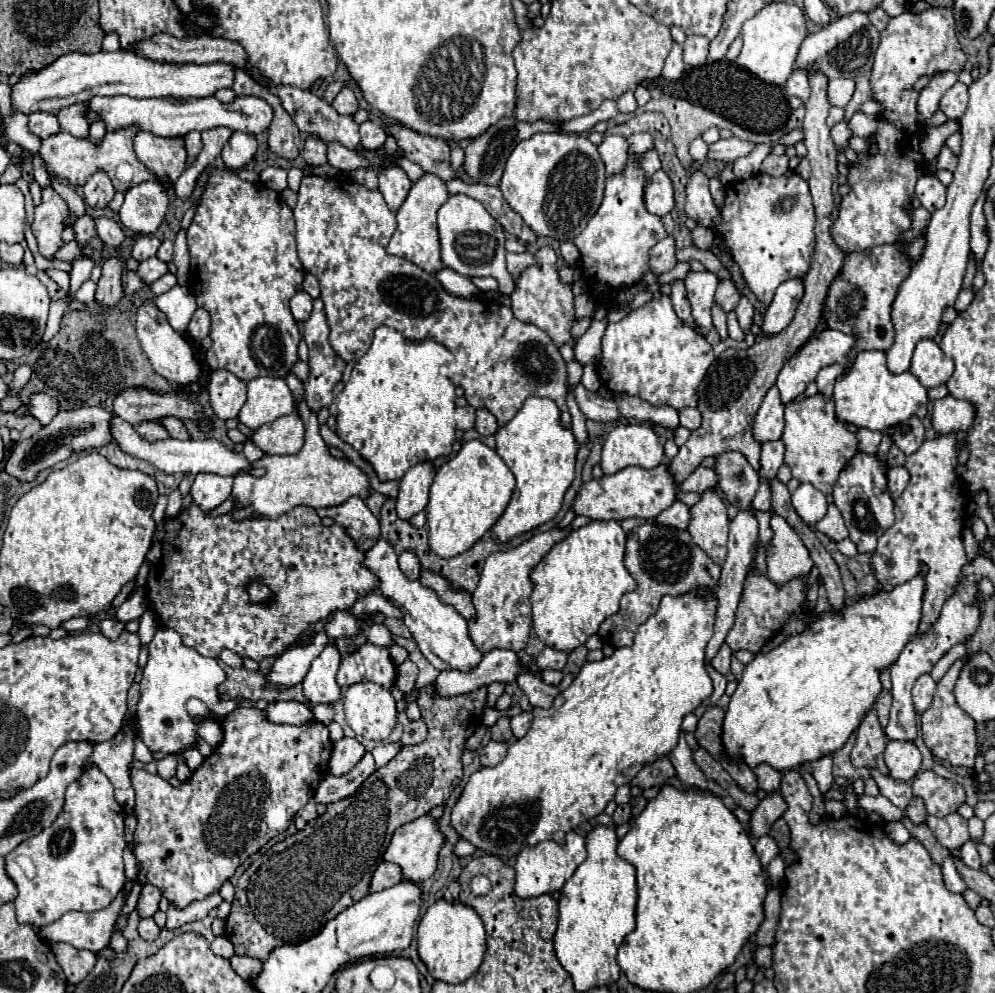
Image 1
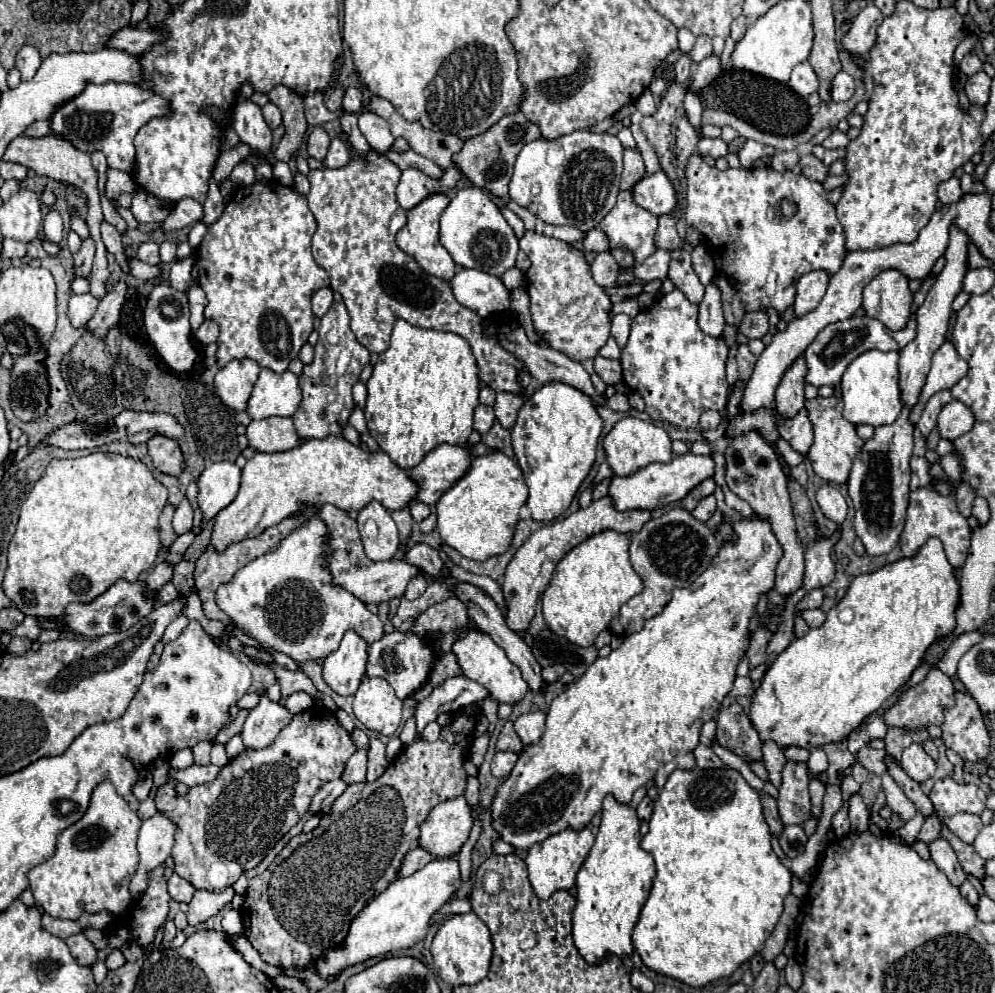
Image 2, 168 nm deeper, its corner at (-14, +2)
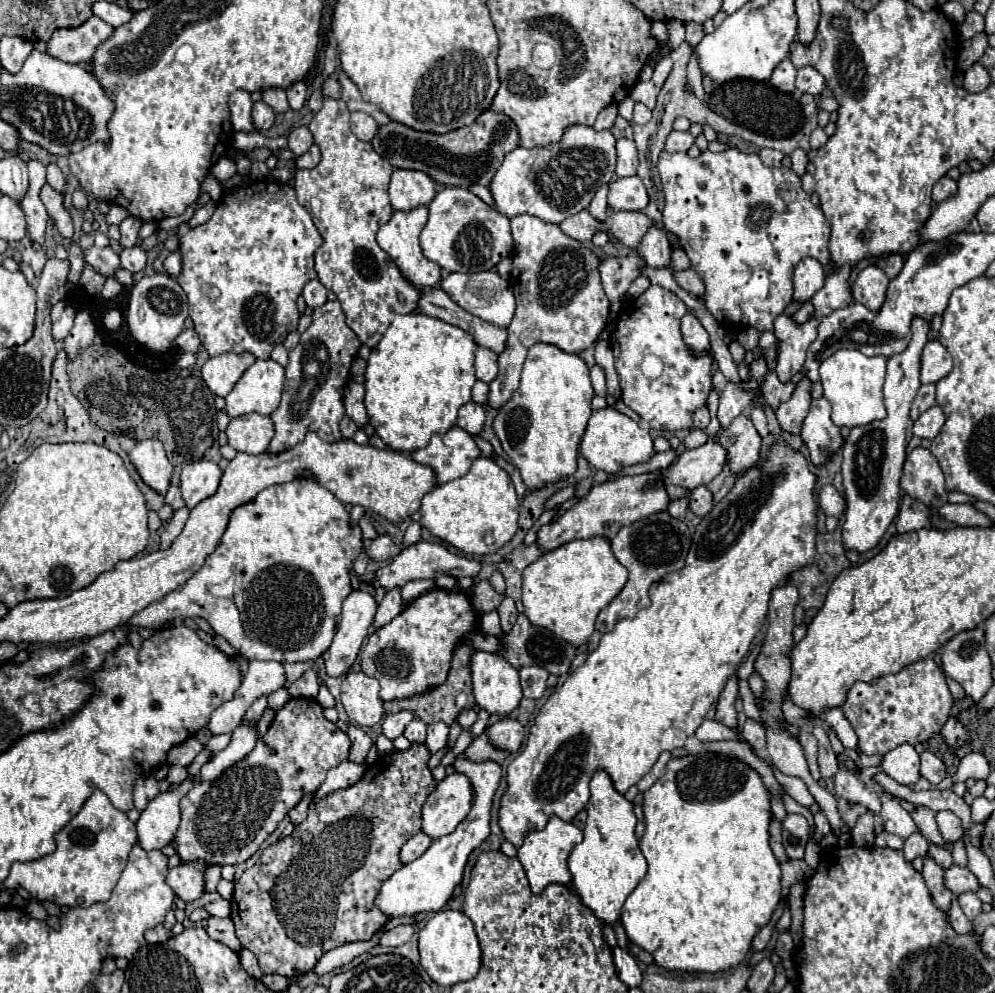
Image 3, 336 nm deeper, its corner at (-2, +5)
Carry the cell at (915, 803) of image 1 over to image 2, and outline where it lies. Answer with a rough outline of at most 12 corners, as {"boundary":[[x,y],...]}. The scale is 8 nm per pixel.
{"boundary":[[936,813],[924,821],[918,839],[924,843],[940,835],[942,819]]}

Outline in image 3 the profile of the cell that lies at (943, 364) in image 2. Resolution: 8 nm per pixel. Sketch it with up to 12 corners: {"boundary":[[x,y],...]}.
{"boundary":[[938,340],[922,350],[920,382],[938,382],[952,356]]}

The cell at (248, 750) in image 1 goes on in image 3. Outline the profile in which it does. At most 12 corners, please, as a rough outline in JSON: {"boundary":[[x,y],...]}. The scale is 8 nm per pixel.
{"boundary":[[314,698],[180,802],[182,862],[242,864],[348,758]]}

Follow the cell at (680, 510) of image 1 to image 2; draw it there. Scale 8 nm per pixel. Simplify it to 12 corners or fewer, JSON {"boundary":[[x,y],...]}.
{"boundary":[[714,495],[702,499],[694,511],[698,521],[708,521],[716,511]]}

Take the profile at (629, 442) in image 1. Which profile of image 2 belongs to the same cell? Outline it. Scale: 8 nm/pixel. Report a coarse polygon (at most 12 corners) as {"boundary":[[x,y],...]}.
{"boundary":[[636,417],[604,437],[614,475],[672,461],[668,433]]}

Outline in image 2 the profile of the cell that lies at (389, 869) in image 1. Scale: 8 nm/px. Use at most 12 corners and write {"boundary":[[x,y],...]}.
{"boundary":[[420,847],[408,851],[398,877],[416,873],[432,855]]}

